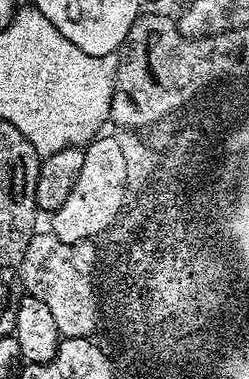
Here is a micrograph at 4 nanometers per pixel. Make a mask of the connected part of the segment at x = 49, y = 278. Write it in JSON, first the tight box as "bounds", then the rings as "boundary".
{"bounds":[19,231,96,338],"boundary":[[[48,231],[33,235],[24,252],[19,284],[22,289],[24,285],[23,292],[27,296],[42,299],[42,303],[50,307],[61,338],[92,337],[92,317],[96,317],[96,309],[92,309],[92,285],[88,285],[88,265],[92,265],[88,257],[92,257],[88,249],[62,243],[62,239],[53,237]]]}

